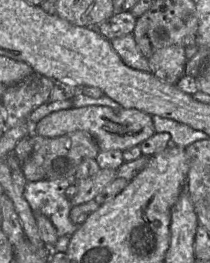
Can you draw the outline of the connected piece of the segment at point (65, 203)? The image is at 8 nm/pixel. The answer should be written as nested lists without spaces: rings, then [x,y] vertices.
[[[69,178],[28,181],[24,189],[24,198],[30,204],[34,215],[48,217],[59,237],[71,236],[79,226],[70,220],[69,214],[73,206],[65,195],[66,189],[72,183],[73,180]]]

